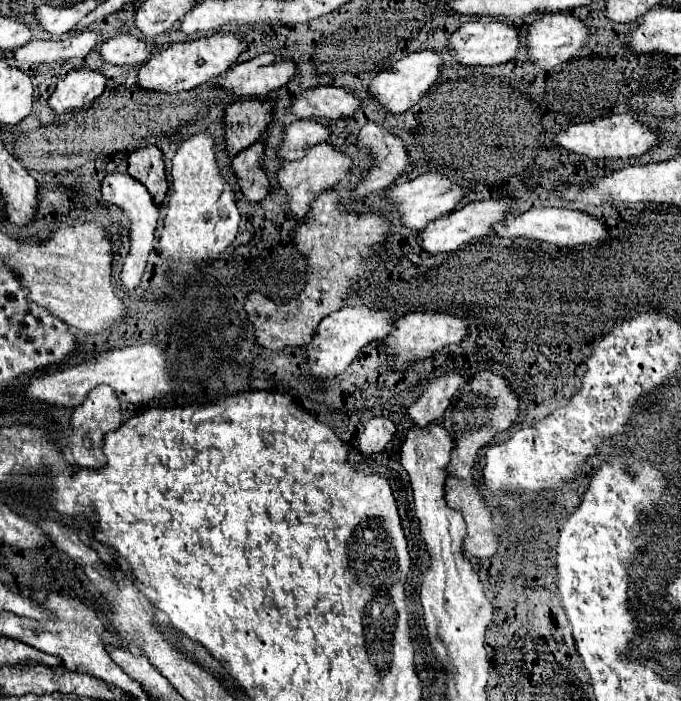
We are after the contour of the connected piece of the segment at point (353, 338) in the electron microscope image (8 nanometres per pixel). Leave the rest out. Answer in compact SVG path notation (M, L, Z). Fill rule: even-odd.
M368 306L360 308L342 308L338 312L328 314L318 324L312 342L306 346L306 364L308 374L316 380L326 380L342 374L350 362L360 354L360 350L372 340L382 340L394 328L394 320L390 312L376 312Z

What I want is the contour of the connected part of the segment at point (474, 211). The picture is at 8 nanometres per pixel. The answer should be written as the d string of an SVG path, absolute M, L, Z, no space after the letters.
M502 196L496 200L480 200L480 202L470 202L460 210L454 210L438 220L434 220L434 224L428 224L422 230L422 250L428 254L440 254L440 252L450 252L456 250L462 242L470 242L482 236L490 236L494 234L492 226L496 222L500 222L512 208L514 198L512 196Z

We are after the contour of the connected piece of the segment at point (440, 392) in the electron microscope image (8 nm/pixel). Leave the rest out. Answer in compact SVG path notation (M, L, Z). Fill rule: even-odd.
M446 372L426 386L424 394L408 408L408 416L414 426L426 428L428 424L440 422L446 408L450 406L452 394L466 382L460 372Z

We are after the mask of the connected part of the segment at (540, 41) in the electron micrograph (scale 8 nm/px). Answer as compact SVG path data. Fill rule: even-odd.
M544 14L536 22L532 22L526 30L526 58L538 68L538 70L552 70L560 66L562 62L568 62L578 50L584 48L588 40L588 28L582 20L570 16L570 14Z

